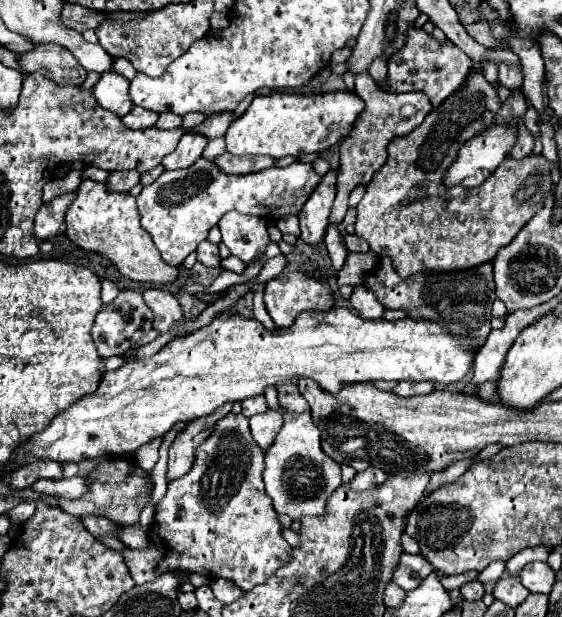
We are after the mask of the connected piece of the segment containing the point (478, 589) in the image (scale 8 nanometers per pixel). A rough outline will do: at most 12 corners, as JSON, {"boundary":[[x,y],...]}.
{"boundary":[[472,580],[460,588],[464,600],[480,600],[484,586]]}

